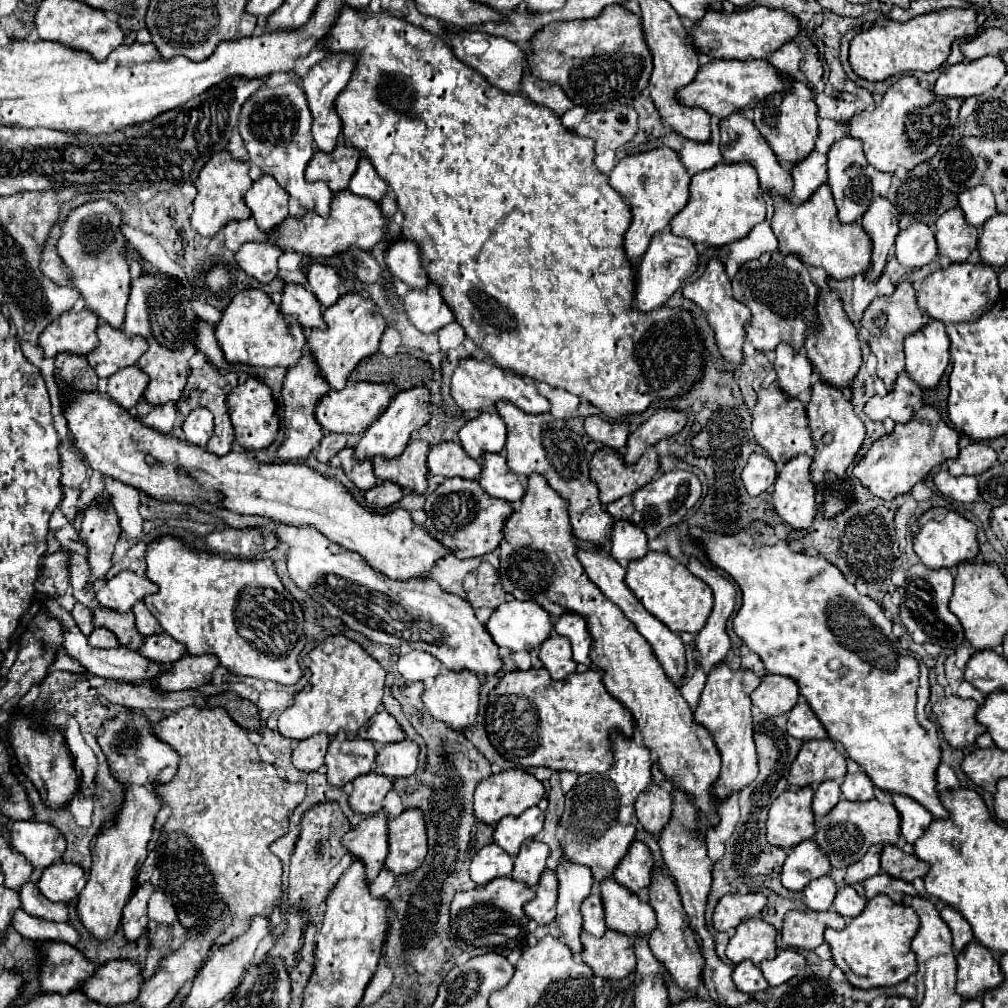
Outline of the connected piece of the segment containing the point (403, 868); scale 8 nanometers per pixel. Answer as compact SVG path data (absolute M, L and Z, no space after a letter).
M404 810L400 816L392 818L388 824L388 844L390 852L384 866L394 874L408 874L422 866L428 854L426 822L422 810Z

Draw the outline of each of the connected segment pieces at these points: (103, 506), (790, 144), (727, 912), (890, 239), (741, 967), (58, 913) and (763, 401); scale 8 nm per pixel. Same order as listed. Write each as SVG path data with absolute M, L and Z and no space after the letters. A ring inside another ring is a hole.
M94 500L82 518L80 528L80 542L88 548L88 564L90 564L90 578L86 588L92 588L96 580L104 578L104 574L112 566L112 552L120 538L120 524L116 512L110 502Z
M796 80L790 92L774 94L772 98L758 102L752 112L754 112L754 126L766 138L778 162L790 162L790 166L794 166L814 150L818 140L818 108L814 102L814 94L806 88L804 82Z
M762 892L748 894L726 894L714 908L714 928L718 932L734 930L738 924L758 916L766 906L766 896Z
M882 196L872 198L870 208L862 216L862 226L874 242L872 268L866 274L868 280L874 280L882 274L886 260L888 260L888 254L890 254L890 248L894 244L894 238L900 232L898 220L900 220L900 214L888 198L882 198Z
M750 960L740 962L734 968L734 984L738 986L738 990L742 990L746 994L756 994L756 992L768 988L768 982L764 980L762 970L758 966L754 966Z
M26 882L18 894L20 894L22 910L26 910L30 916L38 916L44 920L54 920L54 922L68 922L66 904L52 902L46 896L42 896L34 882Z
M770 384L768 388L762 388L758 392L758 402L754 406L752 416L754 416L752 420L754 438L766 450L766 454L776 462L778 468L790 462L790 458L796 458L800 454L810 454L812 438L808 430L806 408L800 400L786 400L784 392L776 384Z

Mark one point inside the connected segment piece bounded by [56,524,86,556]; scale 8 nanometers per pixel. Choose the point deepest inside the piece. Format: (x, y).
(67, 535)

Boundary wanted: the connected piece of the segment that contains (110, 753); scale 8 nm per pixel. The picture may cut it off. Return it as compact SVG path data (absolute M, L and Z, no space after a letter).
M138 712L118 714L116 718L108 720L104 724L104 732L98 738L98 744L104 750L114 776L126 786L126 802L118 812L112 828L102 828L102 832L92 840L92 870L84 890L80 892L76 910L80 922L94 940L110 940L114 930L120 928L122 918L124 936L128 942L134 942L148 928L148 898L154 892L150 882L136 888L138 866L142 858L146 858L154 816L160 810L160 798L154 792L154 782L168 782L174 778L178 768L178 754L152 734L152 724Z

